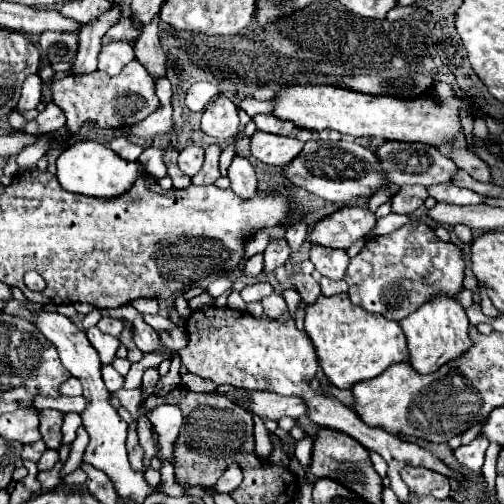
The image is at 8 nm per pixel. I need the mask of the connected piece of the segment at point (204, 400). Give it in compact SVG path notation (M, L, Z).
M176 387L168 395L158 397L150 395L144 401L143 409L146 414L162 405L162 403L174 403L182 409L184 419L190 419L190 445L184 439L178 439L174 443L174 471L176 471L176 483L182 487L214 487L218 477L228 469L230 463L238 463L240 467L260 465L260 459L252 453L254 451L254 423L246 409L240 409L232 399L222 395L210 395L210 393L192 393L186 387Z

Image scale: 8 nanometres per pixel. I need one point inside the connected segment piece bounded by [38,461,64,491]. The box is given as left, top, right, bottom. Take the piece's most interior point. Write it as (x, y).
(48, 479)

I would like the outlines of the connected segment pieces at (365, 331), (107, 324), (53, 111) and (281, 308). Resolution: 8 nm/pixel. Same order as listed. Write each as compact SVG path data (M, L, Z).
M338 293L332 297L320 295L306 307L304 327L316 347L316 355L326 377L338 389L352 389L356 383L384 373L388 365L410 359L400 325L378 313L368 313L362 307L352 305L348 293Z
M102 317L98 321L98 329L102 329L102 333L108 333L112 337L120 337L122 331L126 327L124 319L110 319L110 317Z
M48 103L46 109L38 115L38 119L26 125L26 133L52 133L64 125L66 125L66 117L62 109L58 109L58 105L54 103Z
M272 293L270 297L262 299L262 307L264 307L264 313L270 317L270 319L280 319L282 313L288 313L288 305L284 301L284 297Z

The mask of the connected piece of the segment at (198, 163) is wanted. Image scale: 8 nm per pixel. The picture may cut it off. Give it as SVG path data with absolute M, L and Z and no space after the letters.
M182 149L180 157L178 157L178 167L188 175L194 177L204 163L204 151L190 151L190 149Z

